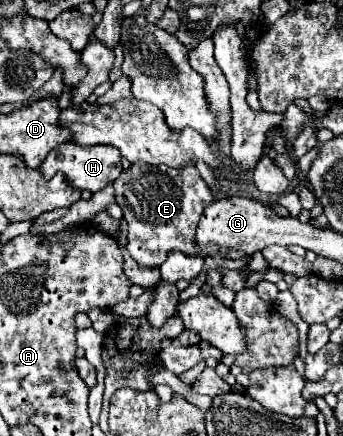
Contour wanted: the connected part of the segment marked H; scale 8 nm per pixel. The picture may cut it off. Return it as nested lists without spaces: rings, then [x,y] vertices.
[[[65,142],[57,146],[57,150],[51,150],[45,158],[45,162],[39,166],[39,172],[43,178],[53,178],[57,172],[65,176],[65,180],[77,188],[77,190],[89,190],[91,194],[97,190],[103,190],[107,184],[111,184],[121,174],[121,154],[113,146],[79,146],[73,142]]]

